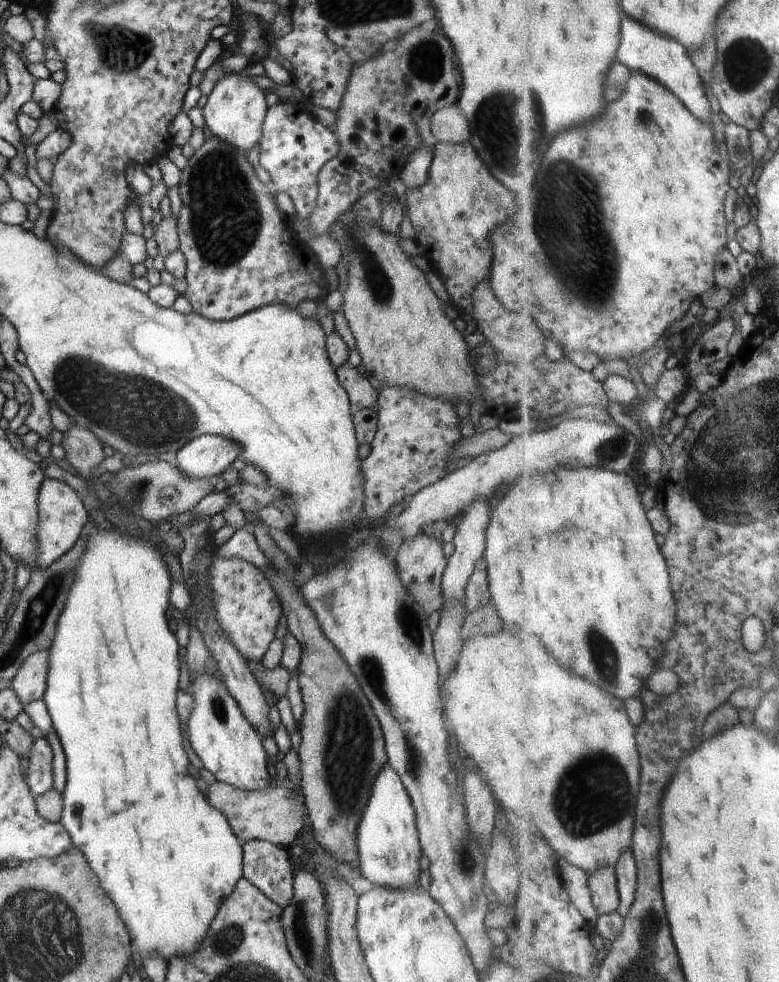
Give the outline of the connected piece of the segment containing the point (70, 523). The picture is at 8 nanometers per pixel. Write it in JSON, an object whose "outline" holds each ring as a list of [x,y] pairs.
{"outline":[[[45,477],[38,492],[38,544],[36,544],[36,568],[44,570],[62,558],[80,538],[80,532],[88,521],[84,503],[68,484]]]}

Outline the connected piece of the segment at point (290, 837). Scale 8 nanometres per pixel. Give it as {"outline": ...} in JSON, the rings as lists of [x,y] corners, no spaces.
{"outline":[[[216,782],[210,784],[208,790],[202,794],[206,796],[210,804],[214,805],[214,808],[226,816],[232,832],[242,842],[262,840],[287,848],[296,843],[298,834],[309,825],[302,796],[301,794],[296,795],[292,788],[278,788],[272,783],[268,788],[246,792],[246,790],[238,790],[229,784]]]}

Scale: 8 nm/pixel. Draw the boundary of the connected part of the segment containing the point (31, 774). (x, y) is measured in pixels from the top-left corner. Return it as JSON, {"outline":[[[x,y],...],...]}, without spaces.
{"outline":[[[46,737],[35,738],[26,774],[28,788],[35,797],[46,794],[54,786],[52,757],[52,748]]]}

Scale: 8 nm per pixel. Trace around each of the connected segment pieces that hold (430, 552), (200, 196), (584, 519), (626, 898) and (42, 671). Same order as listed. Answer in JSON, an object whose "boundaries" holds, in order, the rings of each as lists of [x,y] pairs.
{"boundaries":[[[[422,532],[414,536],[414,540],[408,540],[400,546],[395,563],[398,566],[398,578],[402,586],[408,590],[406,594],[418,600],[426,618],[428,619],[433,612],[440,611],[442,608],[442,576],[447,565],[442,541],[430,538],[430,535]]],[[[216,136],[208,138],[204,141],[204,144],[200,148],[194,151],[194,154],[188,159],[188,164],[181,170],[180,179],[180,198],[182,198],[182,208],[180,215],[177,218],[177,234],[179,236],[180,250],[186,257],[187,271],[186,282],[187,290],[183,296],[190,302],[194,314],[199,314],[208,320],[214,322],[228,322],[234,320],[234,318],[240,318],[248,312],[254,312],[256,308],[262,308],[262,306],[270,306],[270,304],[285,304],[288,308],[295,308],[304,302],[304,300],[314,300],[316,302],[322,302],[323,298],[327,295],[326,284],[322,286],[322,280],[324,276],[320,278],[320,272],[318,272],[318,278],[314,276],[316,272],[316,264],[314,264],[314,254],[312,250],[306,246],[306,243],[300,242],[297,237],[297,233],[294,227],[288,225],[287,222],[280,216],[278,208],[276,208],[275,195],[271,192],[270,185],[265,186],[260,182],[256,175],[254,168],[250,166],[250,162],[247,159],[247,154],[244,154],[242,150],[226,144],[224,140],[218,140]]],[[[568,464],[546,476],[518,478],[514,486],[510,486],[496,499],[494,512],[489,518],[486,529],[483,556],[487,562],[486,572],[491,602],[494,603],[500,620],[504,620],[506,630],[510,628],[512,632],[516,630],[536,632],[542,640],[546,640],[546,646],[550,648],[550,652],[554,652],[554,656],[558,656],[558,660],[568,670],[574,670],[574,674],[592,678],[610,694],[624,700],[624,704],[627,704],[628,700],[636,700],[636,696],[644,692],[644,684],[654,674],[656,662],[664,652],[664,644],[672,636],[672,630],[676,624],[676,600],[670,586],[670,572],[668,572],[666,558],[662,556],[662,550],[656,542],[654,526],[650,524],[642,494],[632,476],[622,476],[622,474],[616,474],[610,470],[598,470],[598,468],[570,468]]],[[[630,848],[626,856],[622,856],[622,862],[618,863],[617,875],[621,888],[620,914],[626,918],[632,912],[632,906],[636,902],[639,881],[639,868],[636,866],[634,849]]],[[[48,649],[28,656],[12,679],[11,689],[22,705],[43,700],[48,672]]]]}

